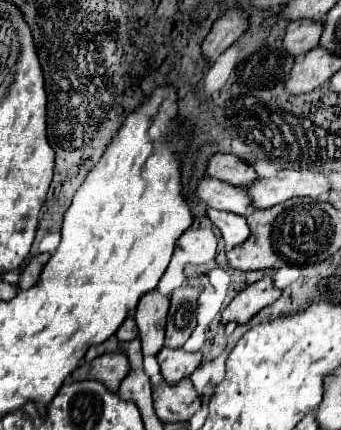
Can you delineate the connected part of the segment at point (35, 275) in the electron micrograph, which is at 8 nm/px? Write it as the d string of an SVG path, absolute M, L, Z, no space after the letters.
M41 254L41 262L39 262L37 258L33 258L33 260L27 264L27 268L23 270L23 276L21 276L21 280L17 282L17 286L19 286L21 290L35 286L37 280L39 280L39 276L41 276L43 266L47 264L47 260L49 260L49 254Z

